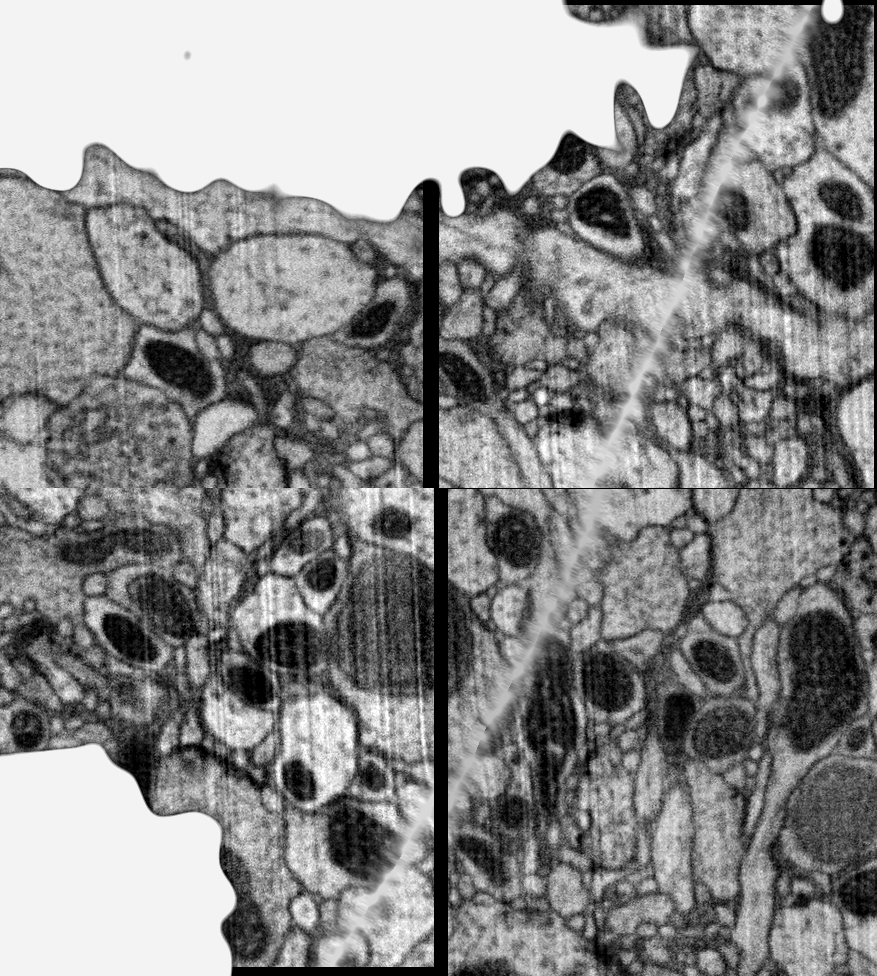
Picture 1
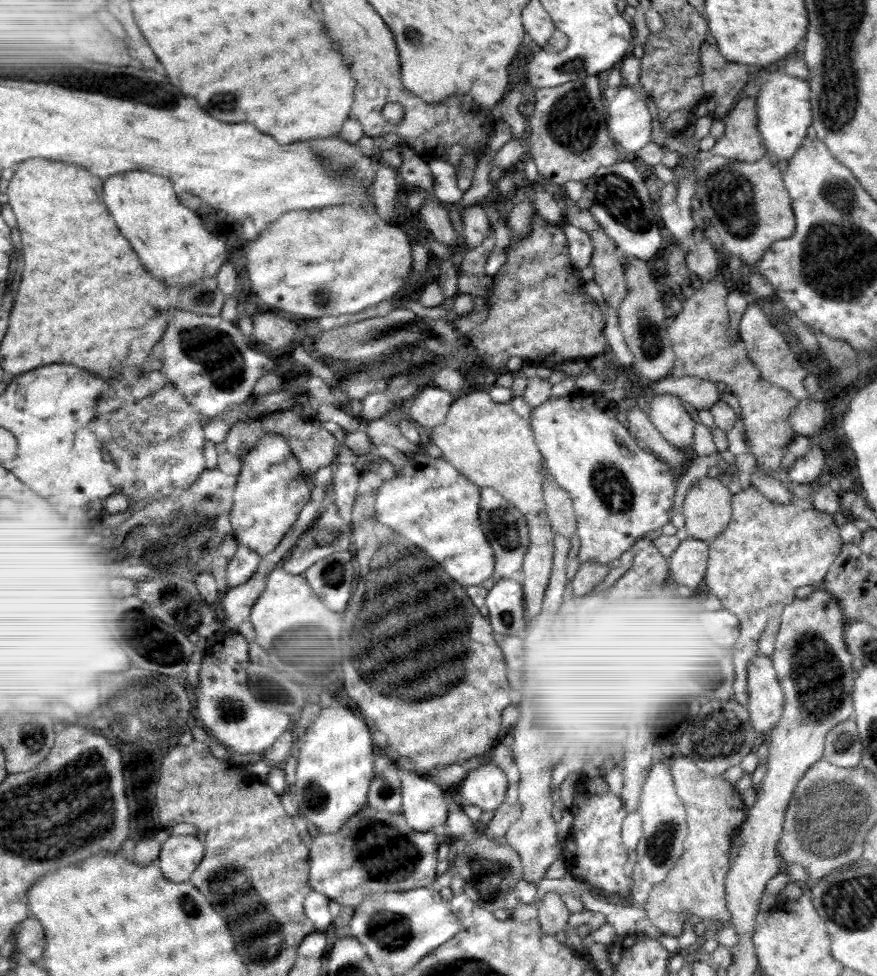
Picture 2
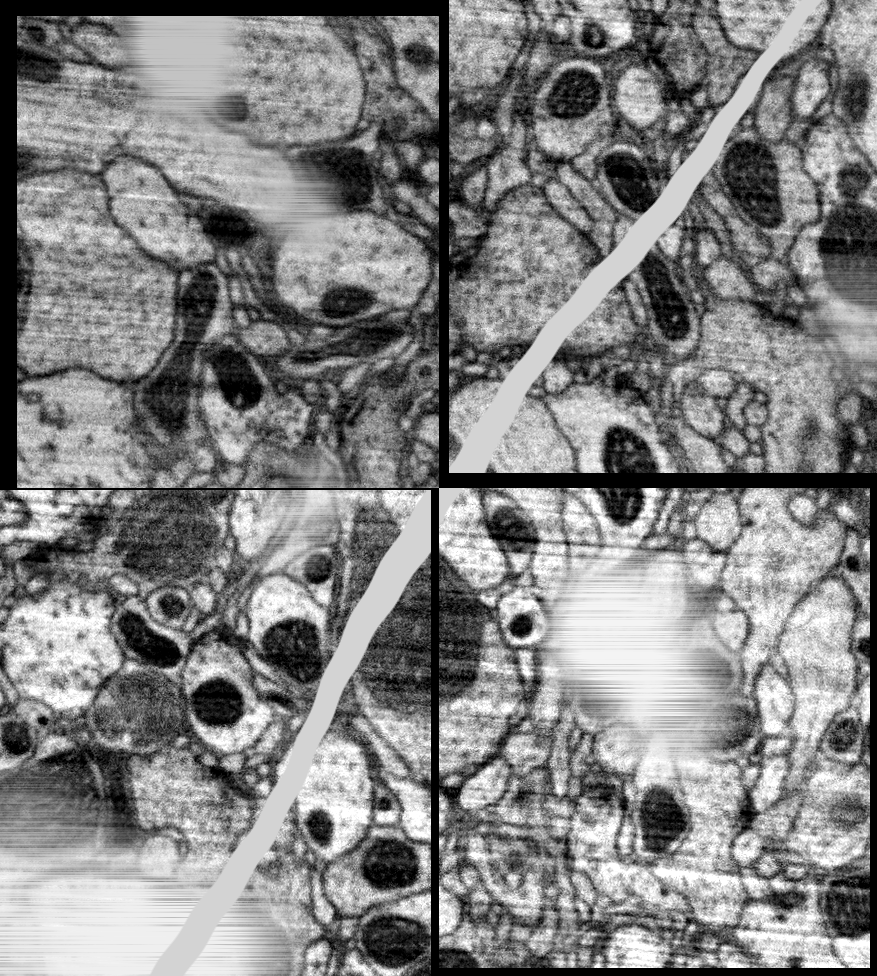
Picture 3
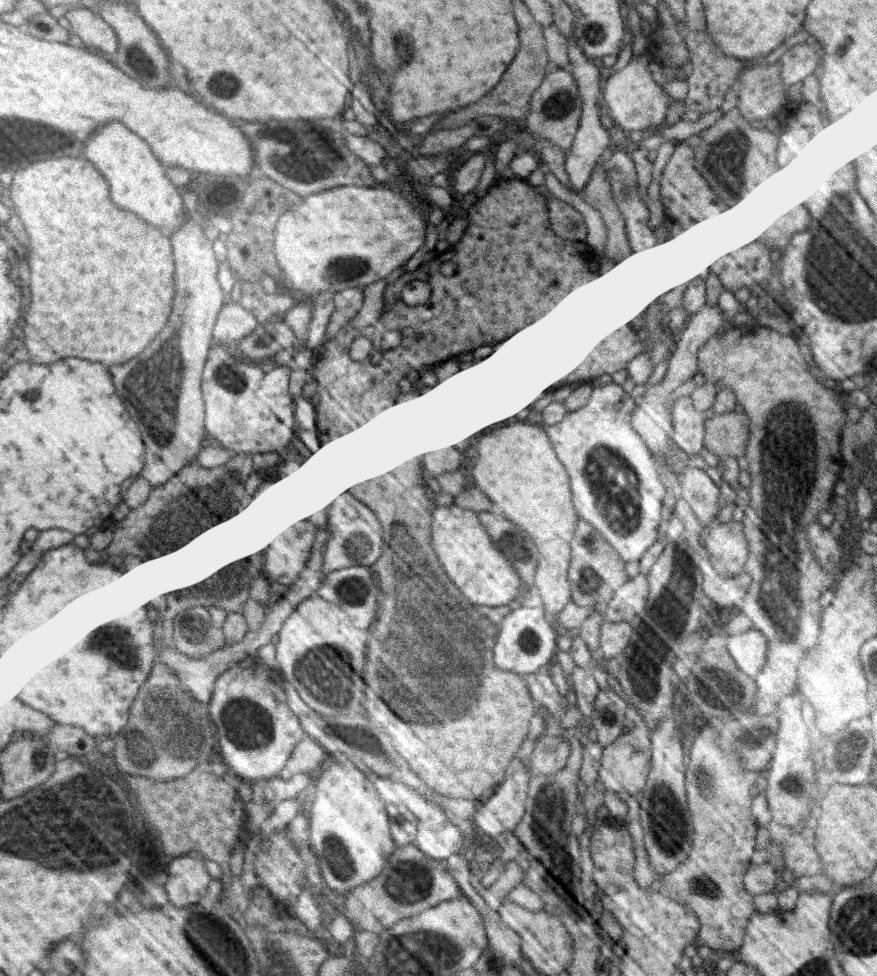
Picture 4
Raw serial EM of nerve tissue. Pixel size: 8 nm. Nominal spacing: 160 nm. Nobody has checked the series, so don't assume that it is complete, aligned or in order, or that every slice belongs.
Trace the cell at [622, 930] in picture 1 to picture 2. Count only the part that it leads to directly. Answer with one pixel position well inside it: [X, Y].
[715, 812]

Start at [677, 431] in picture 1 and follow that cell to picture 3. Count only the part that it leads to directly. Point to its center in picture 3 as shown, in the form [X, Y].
[703, 415]

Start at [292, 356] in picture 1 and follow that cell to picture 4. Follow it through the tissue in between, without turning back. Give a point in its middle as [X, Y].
[234, 324]

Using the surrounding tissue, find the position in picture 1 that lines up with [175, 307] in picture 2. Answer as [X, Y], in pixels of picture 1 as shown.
[155, 330]

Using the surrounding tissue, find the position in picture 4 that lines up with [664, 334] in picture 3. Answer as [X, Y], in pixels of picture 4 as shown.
[652, 360]

